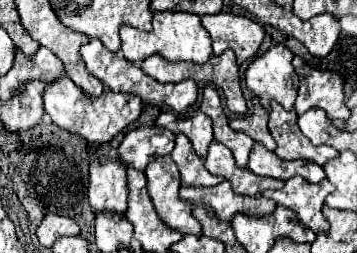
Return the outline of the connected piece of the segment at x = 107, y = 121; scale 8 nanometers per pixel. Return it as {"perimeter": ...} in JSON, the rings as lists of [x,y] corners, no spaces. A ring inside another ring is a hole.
{"perimeter":[[[67,75],[49,83],[43,91],[45,113],[53,119],[53,123],[65,131],[77,133],[91,143],[105,143],[111,141],[119,131],[131,125],[141,115],[141,99],[133,93],[115,93],[111,89],[103,91],[99,97],[91,97],[83,93]]]}

